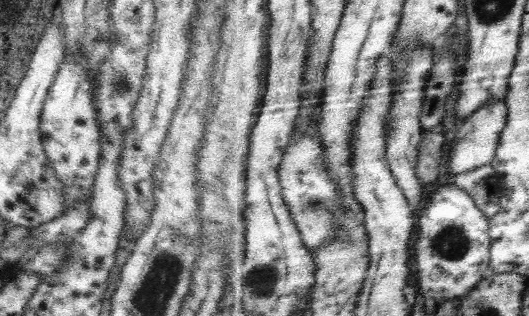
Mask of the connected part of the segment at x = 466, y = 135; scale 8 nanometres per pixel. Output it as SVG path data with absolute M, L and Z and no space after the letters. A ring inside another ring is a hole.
M498 98L498 100L490 100L490 103L484 104L482 108L478 109L478 112L467 119L457 134L450 155L450 181L456 181L458 174L493 163L496 159L498 148L500 148L504 129L508 125L509 116L510 107L507 98Z

